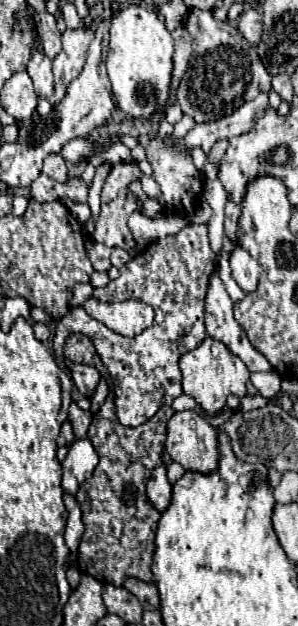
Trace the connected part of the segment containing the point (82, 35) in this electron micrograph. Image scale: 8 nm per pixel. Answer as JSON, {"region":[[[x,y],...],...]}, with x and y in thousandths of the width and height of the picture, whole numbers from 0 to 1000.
{"region":[[[305,43],[285,46],[218,46],[208,53],[208,81],[178,94],[178,120],[185,120],[185,149],[171,152],[171,168],[191,168],[238,126],[252,126],[292,94],[292,78],[305,62],[319,59]]]}

